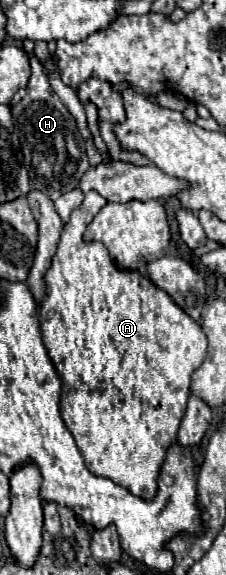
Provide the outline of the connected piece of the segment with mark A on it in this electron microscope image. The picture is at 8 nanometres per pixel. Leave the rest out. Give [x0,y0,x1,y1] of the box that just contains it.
[40,192,206,500]

